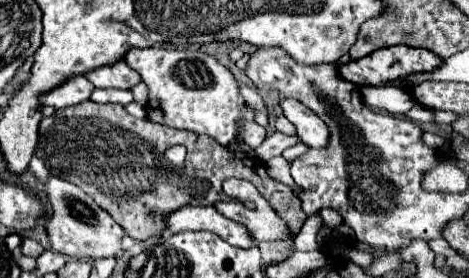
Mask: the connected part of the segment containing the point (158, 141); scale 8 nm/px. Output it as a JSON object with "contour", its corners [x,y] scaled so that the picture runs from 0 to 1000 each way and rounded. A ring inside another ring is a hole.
{"contour":[[[175,363],[141,392],[119,392],[115,414],[85,435],[77,565],[111,629],[183,687],[205,737],[226,752],[239,788],[294,867],[345,845],[345,781],[388,737],[456,737],[478,723],[473,651],[486,637],[512,637],[542,658],[576,745],[610,781],[618,838],[635,838],[648,802],[640,716],[627,701],[623,673],[571,629],[563,579],[546,565],[520,565],[520,579],[495,565],[482,529],[439,486],[362,464],[316,428],[286,428],[260,378]],[[367,522],[392,522],[401,536],[397,608],[388,622],[371,615],[350,572],[350,543]],[[316,766],[333,766],[333,781],[316,781]]]}

